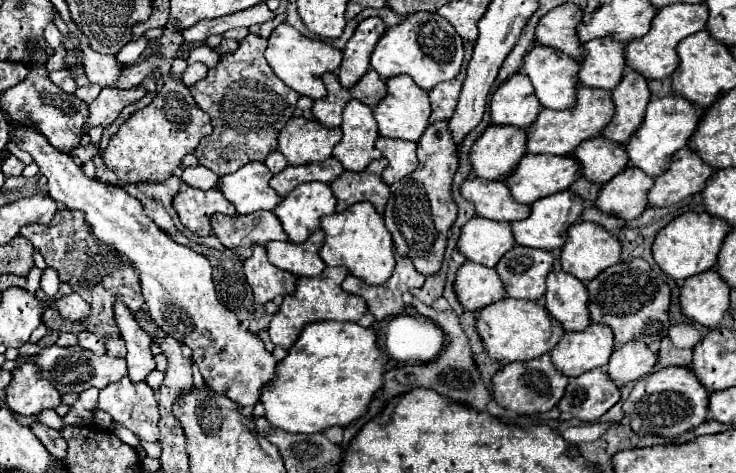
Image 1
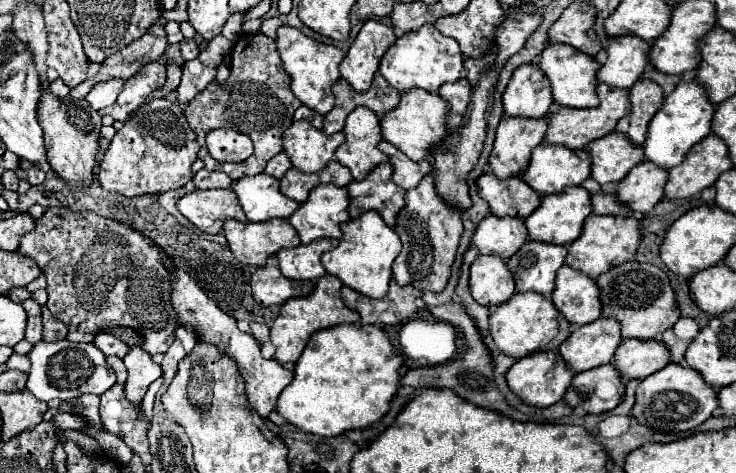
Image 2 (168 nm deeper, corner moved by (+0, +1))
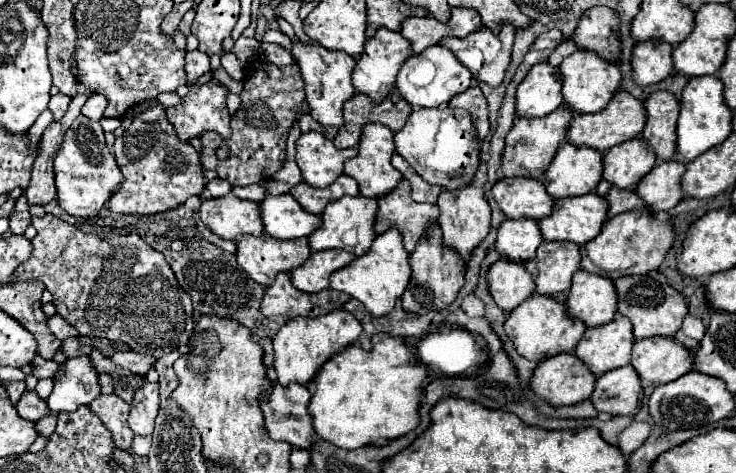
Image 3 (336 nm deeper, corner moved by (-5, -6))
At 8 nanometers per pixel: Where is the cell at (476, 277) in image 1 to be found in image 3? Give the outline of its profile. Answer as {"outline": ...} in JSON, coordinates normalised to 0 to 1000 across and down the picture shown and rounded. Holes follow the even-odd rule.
{"outline":[[[675,550],[662,571],[659,588],[664,622],[686,660],[694,660],[724,622],[724,588],[719,588],[719,575],[705,554],[700,558],[692,550]]]}

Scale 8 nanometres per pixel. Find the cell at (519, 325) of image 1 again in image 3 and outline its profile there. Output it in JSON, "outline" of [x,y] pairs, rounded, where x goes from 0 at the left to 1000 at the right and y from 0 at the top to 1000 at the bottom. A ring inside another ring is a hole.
{"outline":[[[721,622],[711,643],[705,643],[692,664],[692,672],[686,681],[686,702],[689,702],[692,719],[697,723],[700,740],[711,757],[735,765],[754,748],[765,748],[765,744],[773,748],[776,740],[781,740],[784,723],[789,719],[789,710],[795,702],[795,685],[789,685],[789,677],[776,672],[768,643],[751,634],[749,626]]]}

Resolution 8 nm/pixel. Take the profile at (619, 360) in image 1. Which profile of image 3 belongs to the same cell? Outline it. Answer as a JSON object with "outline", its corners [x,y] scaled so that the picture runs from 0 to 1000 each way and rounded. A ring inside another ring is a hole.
{"outline":[[[876,715],[863,719],[857,774],[871,803],[885,812],[904,812],[942,782],[939,748],[914,715]]]}

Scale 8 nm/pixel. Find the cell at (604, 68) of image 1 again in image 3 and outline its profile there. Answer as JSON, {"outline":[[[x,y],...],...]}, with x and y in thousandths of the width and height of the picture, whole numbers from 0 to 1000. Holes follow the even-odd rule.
{"outline":[[[865,89],[857,114],[857,161],[865,182],[885,182],[914,152],[914,97],[906,89]]]}

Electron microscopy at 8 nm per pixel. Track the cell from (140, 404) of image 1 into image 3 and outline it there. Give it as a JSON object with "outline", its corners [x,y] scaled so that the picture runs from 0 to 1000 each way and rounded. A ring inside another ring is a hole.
{"outline":[[[148,833],[148,837],[129,841],[121,858],[140,888],[143,905],[151,913],[156,943],[164,951],[175,951],[181,934],[181,913],[175,909],[173,896],[175,854],[159,833]]]}

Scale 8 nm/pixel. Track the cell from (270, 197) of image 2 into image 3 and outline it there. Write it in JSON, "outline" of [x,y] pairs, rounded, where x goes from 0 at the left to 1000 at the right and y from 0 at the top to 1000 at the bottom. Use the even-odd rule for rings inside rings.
{"outline":[[[360,410],[355,423],[355,469],[363,499],[390,507],[420,499],[425,486],[431,486],[436,461],[412,444],[395,410]]]}

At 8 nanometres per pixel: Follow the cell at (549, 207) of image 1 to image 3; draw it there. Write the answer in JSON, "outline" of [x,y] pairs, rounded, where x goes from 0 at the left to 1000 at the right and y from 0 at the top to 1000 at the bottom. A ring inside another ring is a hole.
{"outline":[[[803,406],[754,423],[749,457],[732,465],[732,482],[740,512],[779,512],[792,520],[814,495],[822,461],[822,419]]]}

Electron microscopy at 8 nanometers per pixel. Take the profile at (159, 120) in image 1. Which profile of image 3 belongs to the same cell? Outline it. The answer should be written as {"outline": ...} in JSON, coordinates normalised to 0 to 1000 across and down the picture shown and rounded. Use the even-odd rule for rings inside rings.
{"outline":[[[213,220],[192,237],[164,292],[154,304],[156,338],[170,372],[148,423],[148,444],[159,452],[213,452],[249,431],[260,414],[270,414],[279,397],[273,342],[260,300],[246,300],[235,262],[227,254],[224,228]]]}

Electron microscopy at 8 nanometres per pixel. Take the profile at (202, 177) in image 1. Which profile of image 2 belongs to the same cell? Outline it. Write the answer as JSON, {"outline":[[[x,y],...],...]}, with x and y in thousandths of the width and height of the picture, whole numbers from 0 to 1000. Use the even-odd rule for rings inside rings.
{"outline":[[[272,357],[261,387],[266,391],[266,400],[307,400],[315,391],[315,378],[304,366],[293,366],[293,362],[283,362],[283,357]]]}

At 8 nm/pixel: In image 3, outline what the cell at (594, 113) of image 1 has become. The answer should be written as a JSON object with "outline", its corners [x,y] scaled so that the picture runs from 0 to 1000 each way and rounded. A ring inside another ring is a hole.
{"outline":[[[838,190],[822,233],[808,237],[808,241],[784,241],[776,249],[776,262],[770,275],[770,300],[779,309],[798,309],[798,313],[808,313],[814,321],[822,321],[830,309],[844,304],[846,296],[863,292],[874,275],[874,262],[876,262],[874,216],[860,207],[849,190]]]}

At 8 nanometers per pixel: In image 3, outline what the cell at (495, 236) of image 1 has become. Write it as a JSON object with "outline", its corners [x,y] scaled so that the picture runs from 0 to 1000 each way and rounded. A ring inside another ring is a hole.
{"outline":[[[705,461],[705,465],[683,465],[675,486],[673,507],[673,533],[697,554],[716,554],[724,545],[730,520],[738,507],[732,507],[732,474],[721,461]]]}

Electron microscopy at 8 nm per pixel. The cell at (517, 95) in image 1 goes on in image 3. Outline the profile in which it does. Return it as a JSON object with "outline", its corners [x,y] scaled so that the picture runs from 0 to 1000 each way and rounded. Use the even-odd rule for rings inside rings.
{"outline":[[[743,131],[724,140],[702,182],[702,245],[738,249],[757,233],[762,220],[762,156]]]}

